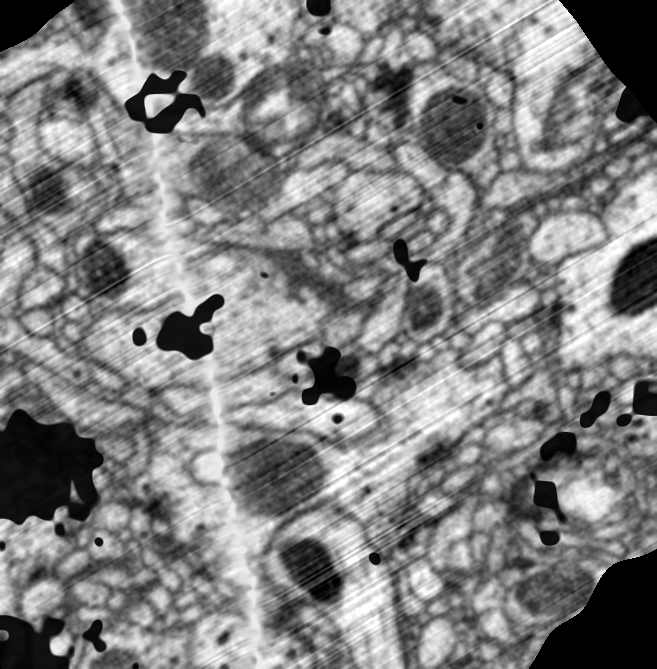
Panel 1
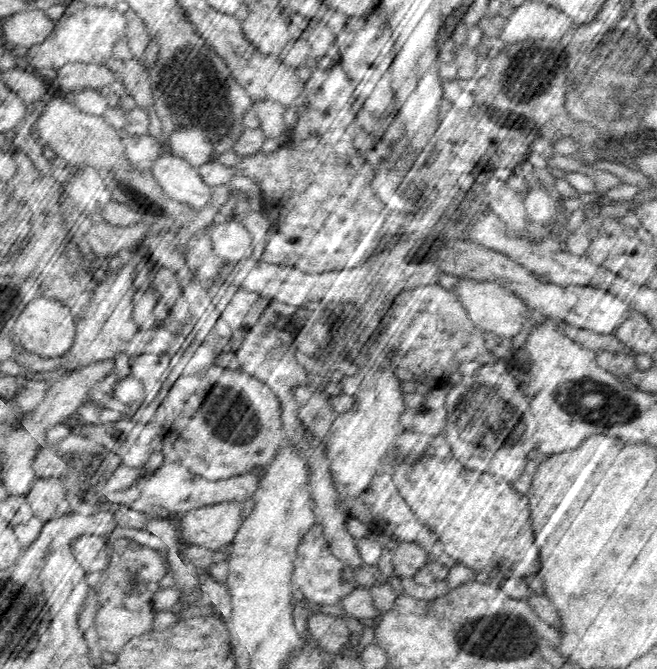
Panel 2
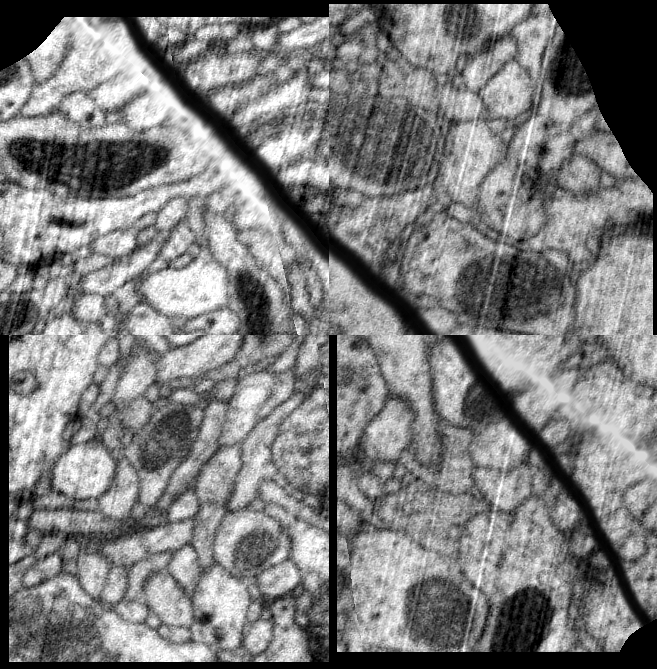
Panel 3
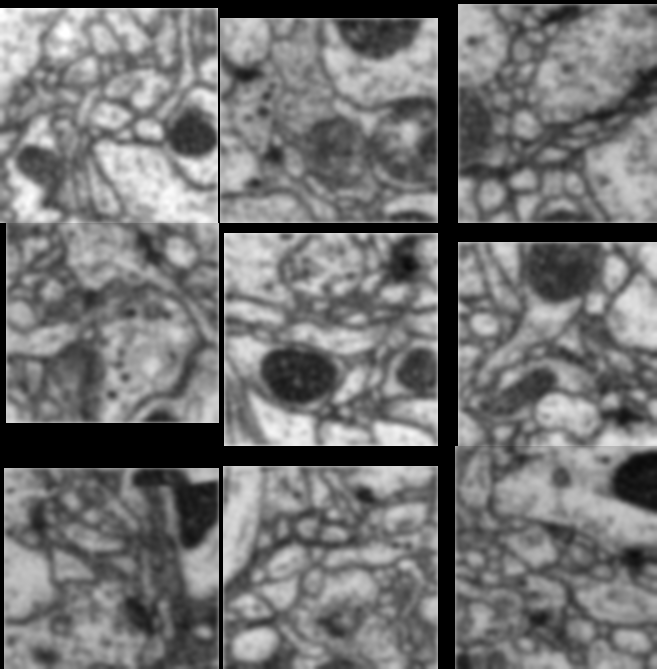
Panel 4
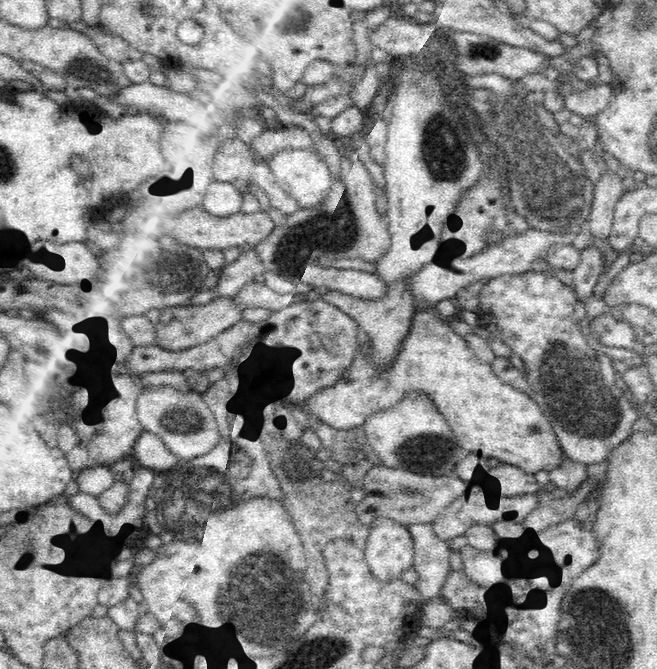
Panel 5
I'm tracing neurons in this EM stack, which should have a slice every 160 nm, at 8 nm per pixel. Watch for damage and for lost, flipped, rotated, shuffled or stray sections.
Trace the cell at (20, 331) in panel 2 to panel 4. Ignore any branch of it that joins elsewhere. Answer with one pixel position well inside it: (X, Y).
(580, 416)

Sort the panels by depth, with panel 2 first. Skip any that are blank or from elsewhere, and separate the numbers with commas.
2, 3, 5, 4, 1

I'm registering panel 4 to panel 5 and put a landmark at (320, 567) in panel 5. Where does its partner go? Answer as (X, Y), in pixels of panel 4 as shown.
(314, 45)

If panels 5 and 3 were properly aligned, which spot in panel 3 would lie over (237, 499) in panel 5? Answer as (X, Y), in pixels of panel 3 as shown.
(359, 554)

